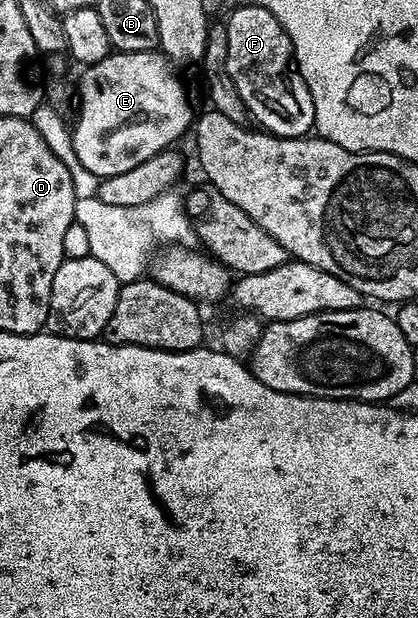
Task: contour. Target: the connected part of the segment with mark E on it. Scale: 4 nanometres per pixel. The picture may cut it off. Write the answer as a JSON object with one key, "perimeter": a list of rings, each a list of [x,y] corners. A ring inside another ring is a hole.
{"perimeter":[[[113,50],[102,61],[83,68],[84,76],[78,79],[78,112],[76,124],[71,124],[72,143],[78,161],[97,175],[99,180],[114,177],[114,173],[126,173],[142,161],[150,161],[160,151],[167,151],[175,139],[189,134],[194,123],[192,103],[184,83],[175,75],[173,64],[159,50],[118,51]]]}

